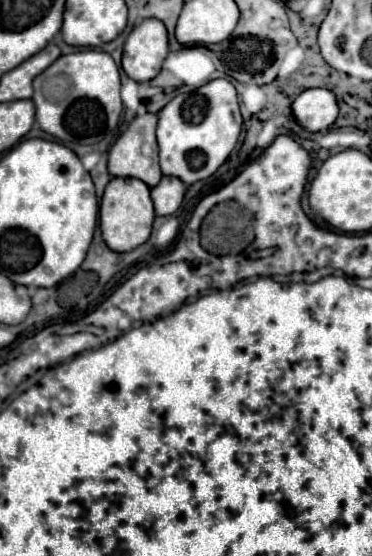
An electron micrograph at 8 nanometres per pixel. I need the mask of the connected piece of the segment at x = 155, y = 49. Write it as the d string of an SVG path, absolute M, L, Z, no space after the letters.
M144 19L124 43L122 69L134 81L154 79L168 55L168 31L160 19Z

